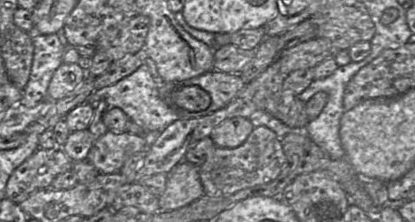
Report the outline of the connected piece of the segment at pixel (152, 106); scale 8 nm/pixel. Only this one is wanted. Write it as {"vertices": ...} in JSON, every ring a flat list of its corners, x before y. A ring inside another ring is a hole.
{"vertices":[[143,63,136,71,117,83,95,90,85,103,96,104,100,100,104,100,109,107,116,107,124,111,131,121,144,130,144,134,149,131,163,132,169,125,180,120,179,115,159,97,158,81,152,77,146,63]]}

